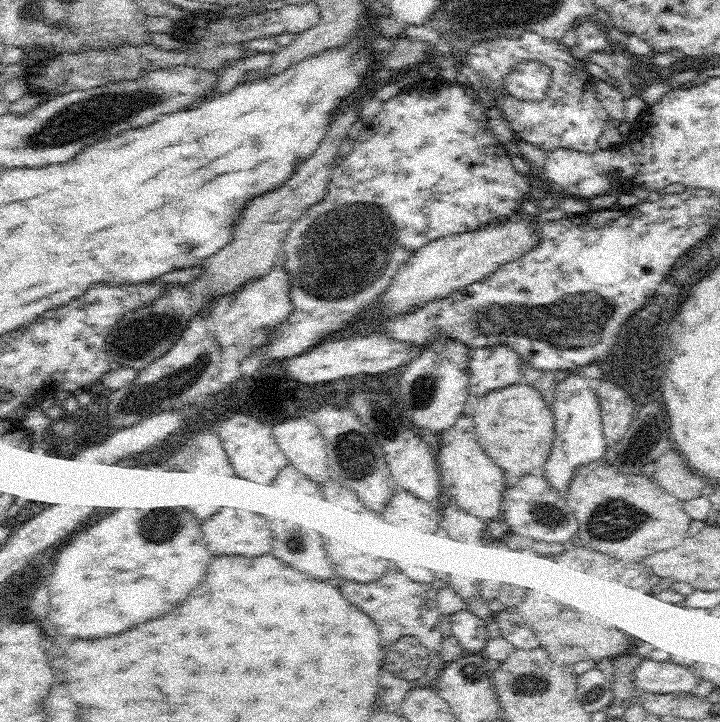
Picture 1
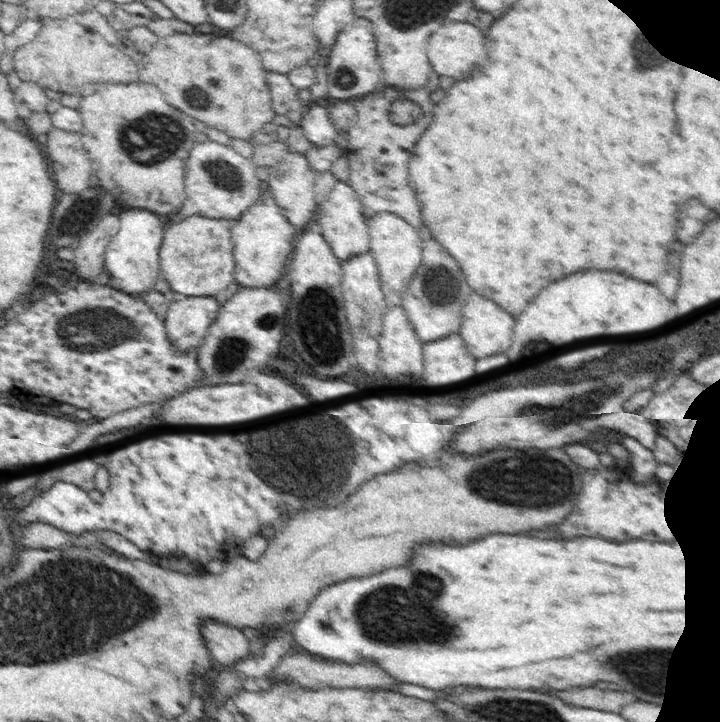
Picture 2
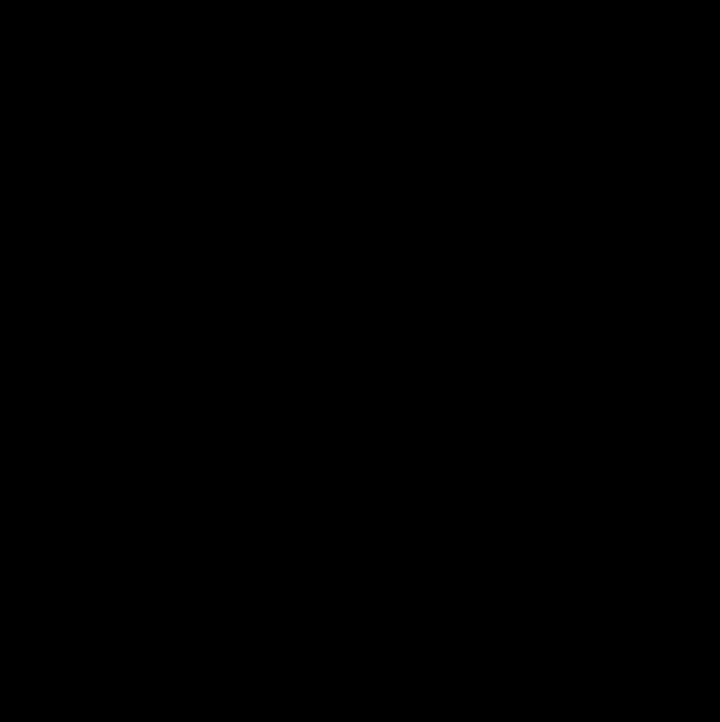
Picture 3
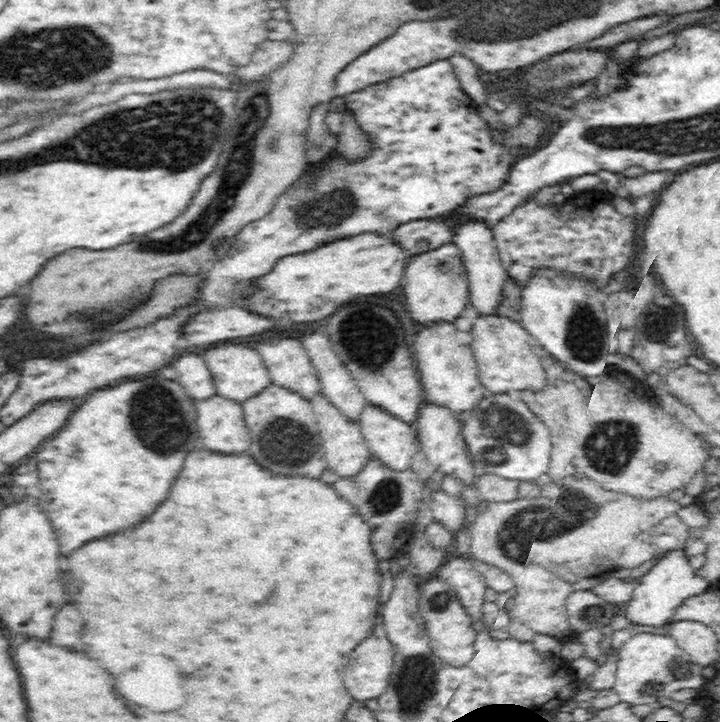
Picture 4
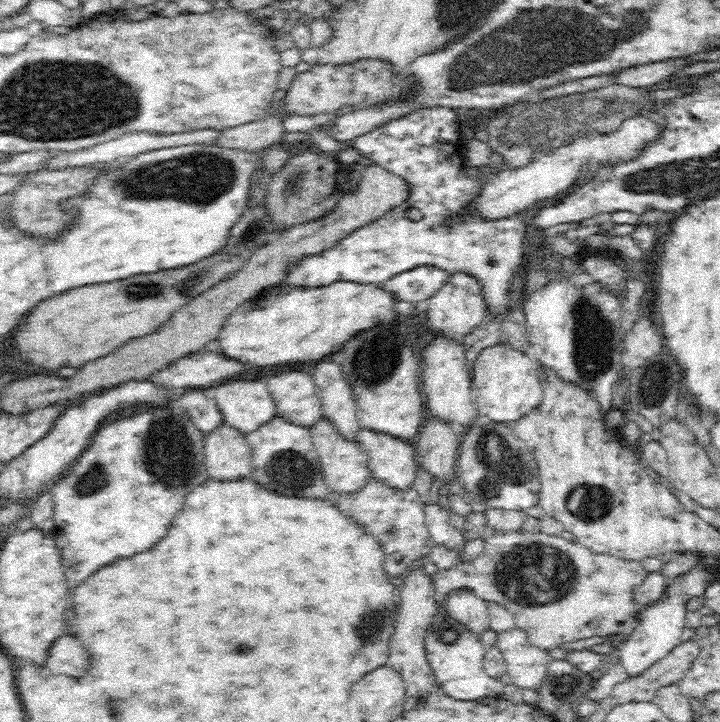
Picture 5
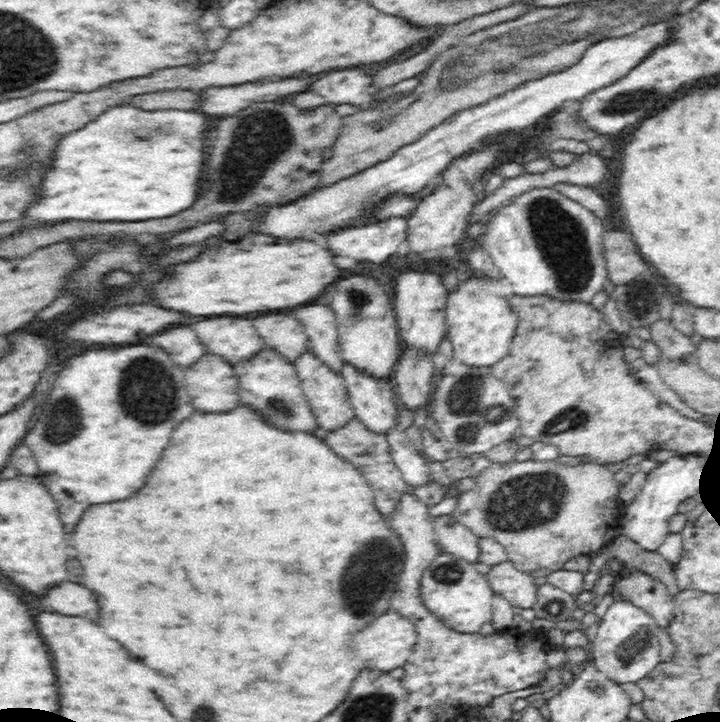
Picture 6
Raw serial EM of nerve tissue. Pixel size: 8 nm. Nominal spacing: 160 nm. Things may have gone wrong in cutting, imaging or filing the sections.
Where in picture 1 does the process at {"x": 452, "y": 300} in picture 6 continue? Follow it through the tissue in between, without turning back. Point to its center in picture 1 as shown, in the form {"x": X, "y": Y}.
{"x": 515, "y": 427}

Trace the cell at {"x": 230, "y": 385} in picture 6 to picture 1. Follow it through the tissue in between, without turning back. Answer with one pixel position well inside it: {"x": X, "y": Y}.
{"x": 235, "y": 531}

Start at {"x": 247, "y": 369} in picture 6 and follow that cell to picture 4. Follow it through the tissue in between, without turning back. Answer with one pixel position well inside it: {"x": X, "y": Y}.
{"x": 285, "y": 440}

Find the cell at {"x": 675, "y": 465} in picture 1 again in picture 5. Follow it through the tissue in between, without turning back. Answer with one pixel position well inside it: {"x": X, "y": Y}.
{"x": 690, "y": 468}

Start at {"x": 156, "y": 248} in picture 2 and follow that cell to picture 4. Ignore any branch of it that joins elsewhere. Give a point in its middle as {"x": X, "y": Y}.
{"x": 566, "y": 318}

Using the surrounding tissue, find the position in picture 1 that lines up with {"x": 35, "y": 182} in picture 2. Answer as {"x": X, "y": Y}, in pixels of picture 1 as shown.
{"x": 704, "y": 434}

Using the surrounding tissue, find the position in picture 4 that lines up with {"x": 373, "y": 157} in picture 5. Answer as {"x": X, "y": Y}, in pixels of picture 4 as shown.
{"x": 358, "y": 110}

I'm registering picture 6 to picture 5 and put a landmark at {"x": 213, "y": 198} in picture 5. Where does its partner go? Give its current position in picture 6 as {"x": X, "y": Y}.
{"x": 160, "y": 156}

